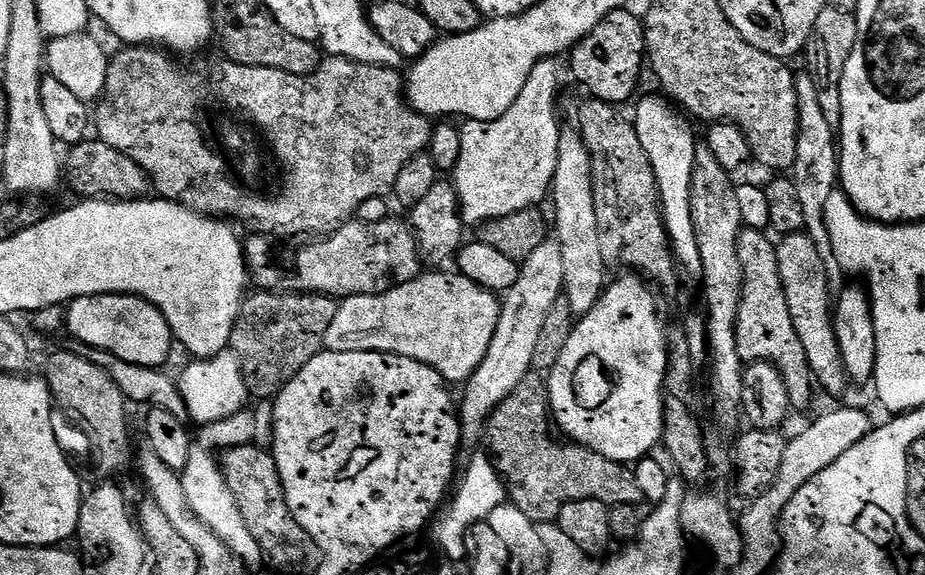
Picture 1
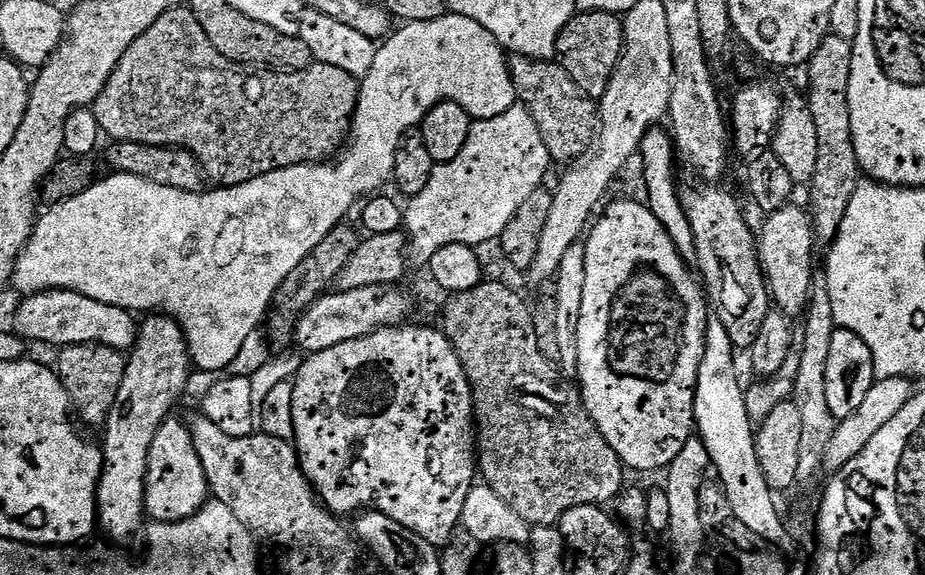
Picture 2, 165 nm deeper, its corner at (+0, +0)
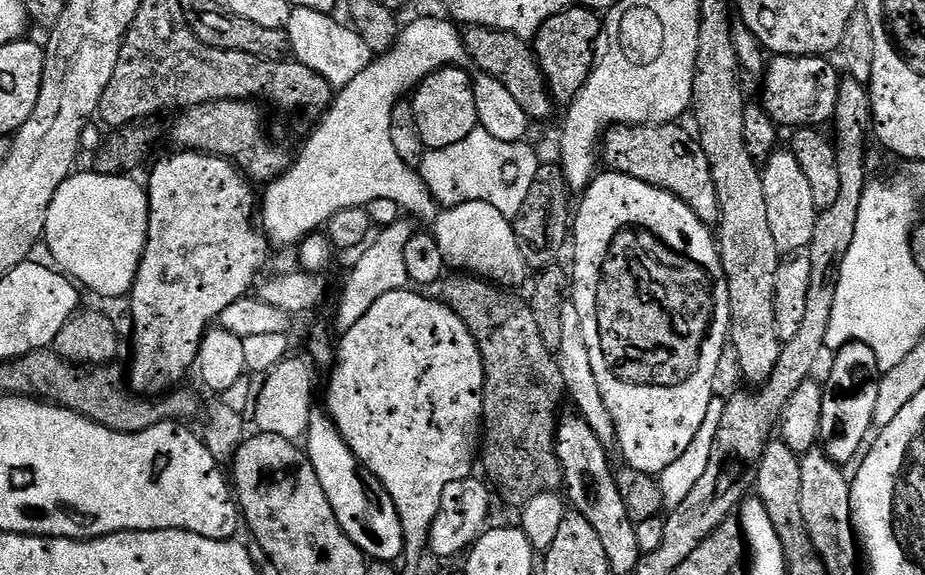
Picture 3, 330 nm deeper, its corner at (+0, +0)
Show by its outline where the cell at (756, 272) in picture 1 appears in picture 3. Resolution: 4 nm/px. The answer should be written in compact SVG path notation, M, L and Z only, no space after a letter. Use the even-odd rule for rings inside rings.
M679 123L671 124L617 124L608 129L602 141L602 160L611 171L621 172L630 178L664 188L686 202L704 224L712 226L720 219L720 202L714 184L714 174L710 170L710 158L702 150L699 139L691 131L679 128Z

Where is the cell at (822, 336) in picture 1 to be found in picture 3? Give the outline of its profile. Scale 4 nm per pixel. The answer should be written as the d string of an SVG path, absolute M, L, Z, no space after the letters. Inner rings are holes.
M777 150L772 153L762 168L762 190L766 194L766 215L770 217L774 246L778 246L782 254L803 253L812 244L818 209L814 202L814 190L810 190L810 182L792 151Z

